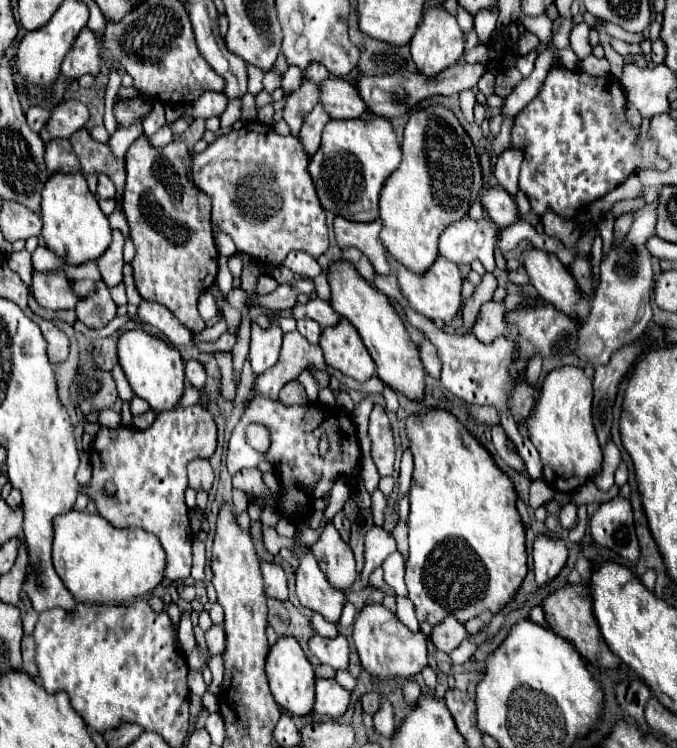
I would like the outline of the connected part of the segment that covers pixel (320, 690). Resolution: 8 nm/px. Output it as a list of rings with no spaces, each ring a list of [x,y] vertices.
[[[317,679],[315,683],[315,715],[327,715],[337,719],[347,711],[349,691],[343,689],[335,679]]]

